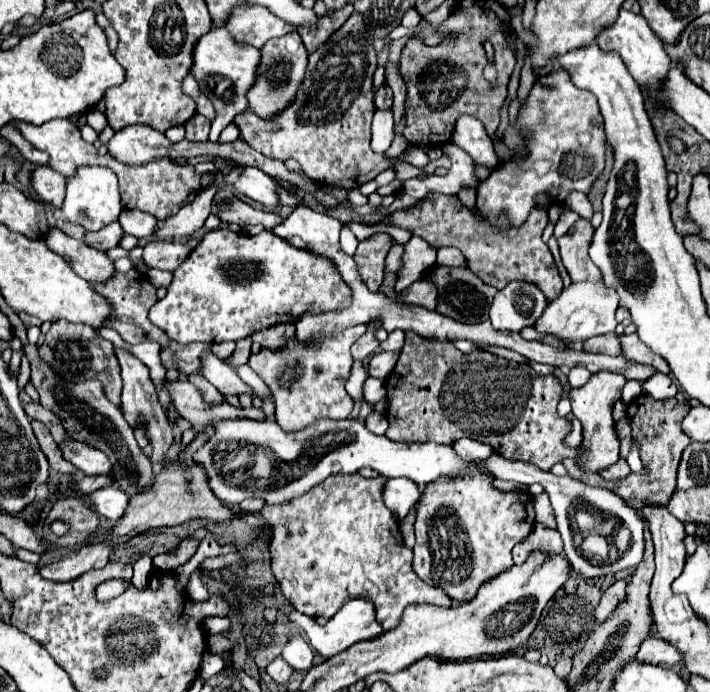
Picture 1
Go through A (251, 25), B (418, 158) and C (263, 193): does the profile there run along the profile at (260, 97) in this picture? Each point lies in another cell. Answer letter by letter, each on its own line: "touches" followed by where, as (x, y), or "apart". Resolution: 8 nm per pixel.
A: touches (276, 37)
B: apart
C: apart

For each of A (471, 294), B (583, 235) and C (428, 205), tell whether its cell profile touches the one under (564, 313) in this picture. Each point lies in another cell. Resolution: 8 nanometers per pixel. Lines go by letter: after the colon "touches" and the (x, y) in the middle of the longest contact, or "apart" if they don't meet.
A: apart
B: touches (586, 281)
C: touches (557, 296)

